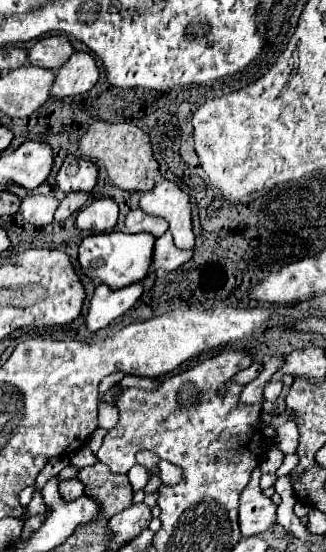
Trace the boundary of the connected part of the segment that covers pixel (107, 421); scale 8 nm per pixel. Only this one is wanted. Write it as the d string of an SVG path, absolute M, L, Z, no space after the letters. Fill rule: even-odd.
M99 402L99 426L105 430L111 430L119 422L119 412L113 404Z

